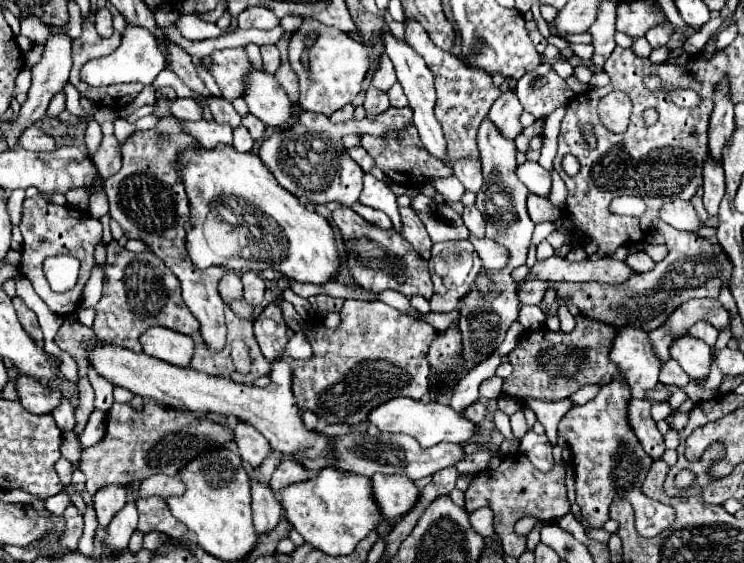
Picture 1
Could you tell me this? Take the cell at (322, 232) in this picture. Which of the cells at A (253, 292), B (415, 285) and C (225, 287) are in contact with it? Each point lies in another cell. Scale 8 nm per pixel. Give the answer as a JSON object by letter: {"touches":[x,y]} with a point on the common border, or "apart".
{"A":{"touches":[250,270]},"B":{"touches":[332,224]},"C":{"touches":[232,269]}}

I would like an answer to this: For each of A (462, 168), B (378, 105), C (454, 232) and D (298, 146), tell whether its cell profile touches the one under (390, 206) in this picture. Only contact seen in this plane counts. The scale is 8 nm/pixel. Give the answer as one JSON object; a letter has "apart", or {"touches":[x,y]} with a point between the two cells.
{"A":"apart","B":"apart","C":"apart","D":{"touches":[362,187]}}

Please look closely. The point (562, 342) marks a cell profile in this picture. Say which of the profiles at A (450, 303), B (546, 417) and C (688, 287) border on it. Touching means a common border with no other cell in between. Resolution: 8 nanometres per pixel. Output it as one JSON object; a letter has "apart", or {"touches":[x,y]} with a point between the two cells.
{"A":"apart","B":{"touches":[544,400]},"C":{"touches":[596,319]}}

